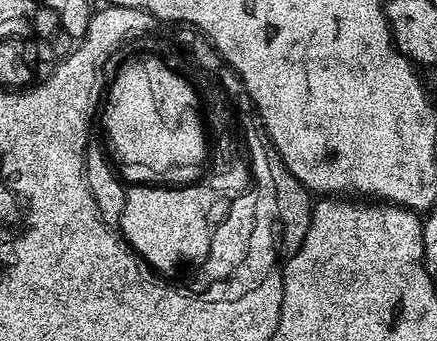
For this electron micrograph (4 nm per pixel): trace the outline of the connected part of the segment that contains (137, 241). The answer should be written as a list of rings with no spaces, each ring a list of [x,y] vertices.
[[[204,182],[179,186],[129,185],[118,228],[126,243],[151,268],[171,274],[176,268],[189,268],[204,258],[210,245],[206,240],[206,217],[212,212],[209,205],[213,199],[214,191]]]

